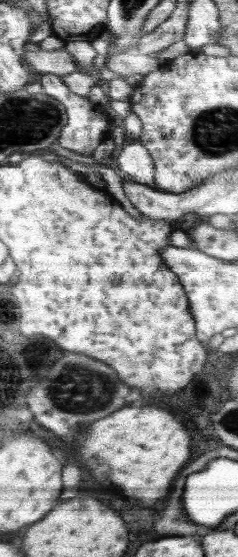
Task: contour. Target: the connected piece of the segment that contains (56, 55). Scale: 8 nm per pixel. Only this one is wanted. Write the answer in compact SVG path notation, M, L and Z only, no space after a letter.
M65 46L57 50L25 51L21 59L23 59L23 64L33 66L33 70L41 74L64 76L77 70L74 56L71 56Z

